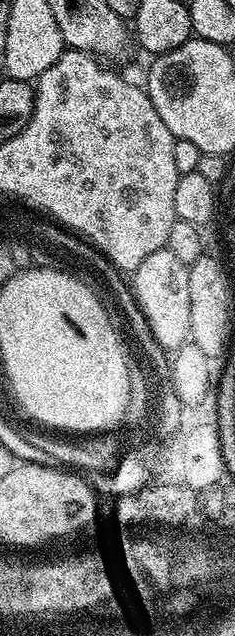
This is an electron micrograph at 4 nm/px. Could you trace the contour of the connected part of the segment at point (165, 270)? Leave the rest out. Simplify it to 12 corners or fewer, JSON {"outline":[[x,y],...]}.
{"outline":[[167,248],[132,270],[134,300],[166,351],[190,341],[189,268]]}

